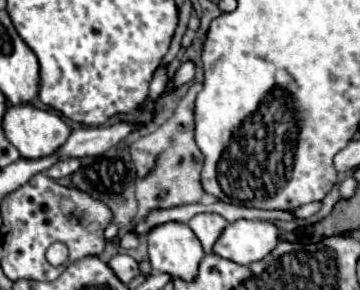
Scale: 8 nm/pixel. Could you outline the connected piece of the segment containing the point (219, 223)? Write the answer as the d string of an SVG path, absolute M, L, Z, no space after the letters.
M198 214L198 216L194 216L188 222L188 226L192 228L192 232L202 242L206 254L212 252L212 246L218 240L218 236L222 234L222 230L226 228L226 224L228 222L222 216L218 216L218 214Z

